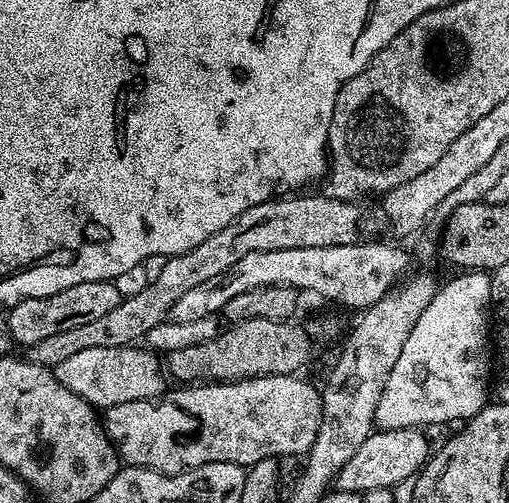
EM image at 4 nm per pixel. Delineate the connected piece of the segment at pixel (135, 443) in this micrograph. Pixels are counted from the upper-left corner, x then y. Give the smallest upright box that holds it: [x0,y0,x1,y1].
[102,374,324,474]

